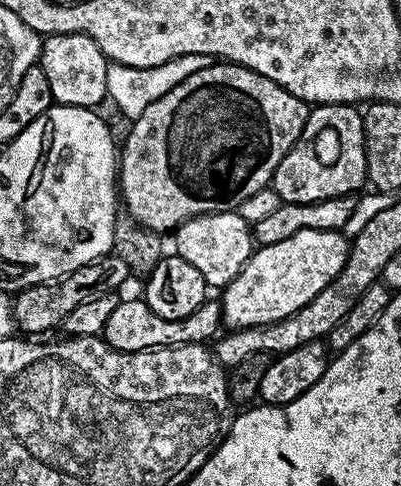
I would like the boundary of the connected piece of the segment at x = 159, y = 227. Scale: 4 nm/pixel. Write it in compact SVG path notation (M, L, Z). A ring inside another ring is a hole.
M211 63L206 69L195 71L195 75L187 75L187 79L179 83L179 87L171 87L171 91L163 95L163 99L155 99L155 103L151 103L151 107L147 107L147 111L143 111L143 115L136 117L130 124L133 126L125 137L125 146L122 144L119 149L119 195L123 200L124 210L143 227L162 235L168 234L168 229L169 232L176 231L184 221L192 221L194 217L201 217L205 213L227 213L240 210L241 204L251 199L255 191L266 188L272 182L275 167L279 167L283 155L287 155L287 151L291 151L291 147L299 139L309 118L309 110L310 106L306 102L291 95L283 87L279 87L279 83L242 65Z

